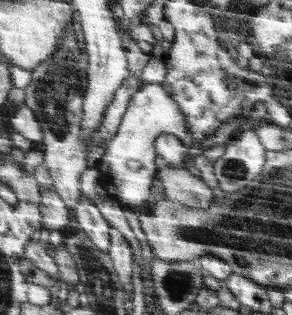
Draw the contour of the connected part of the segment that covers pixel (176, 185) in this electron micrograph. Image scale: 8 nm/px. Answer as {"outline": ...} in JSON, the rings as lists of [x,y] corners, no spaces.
{"outline":[[[181,167],[159,169],[156,174],[163,185],[168,203],[181,203],[187,207],[208,208],[213,204],[213,191],[201,177],[193,176]]]}

